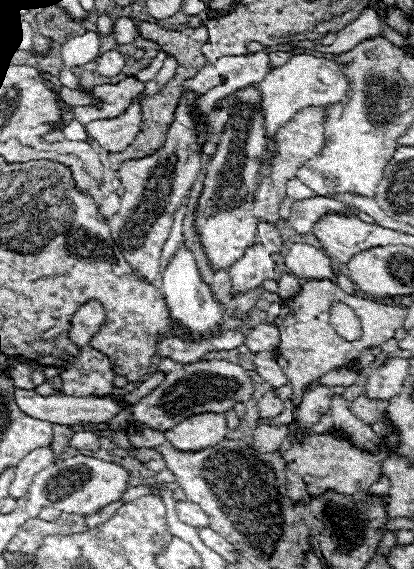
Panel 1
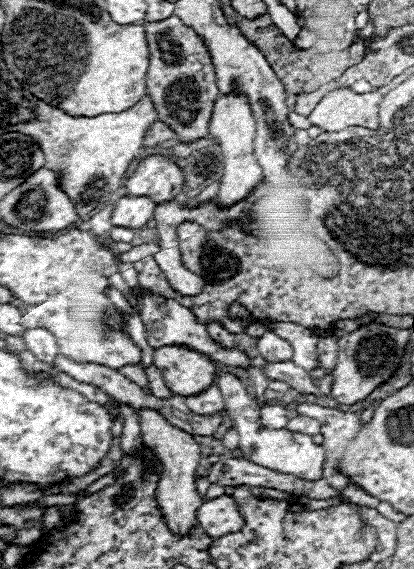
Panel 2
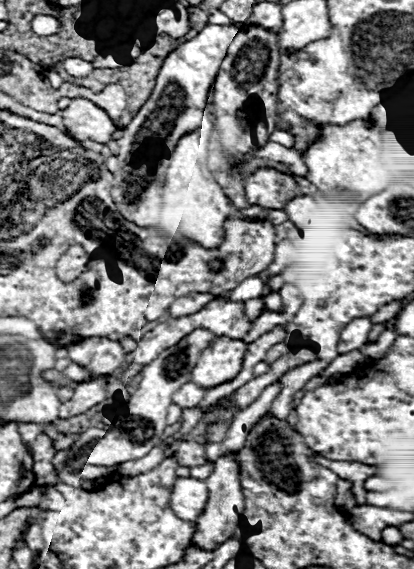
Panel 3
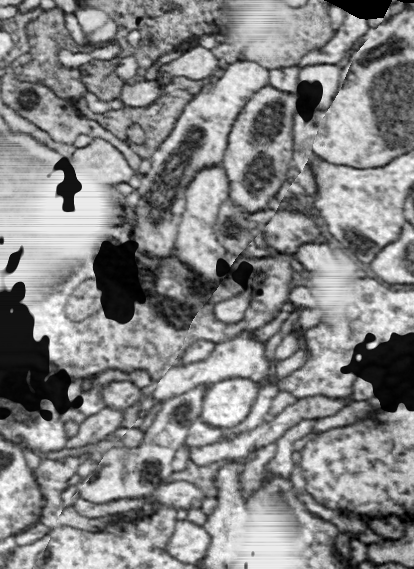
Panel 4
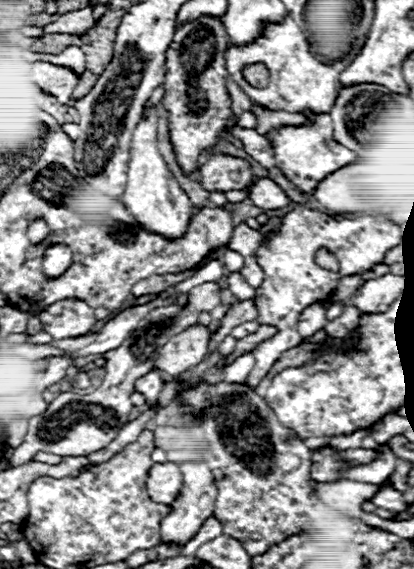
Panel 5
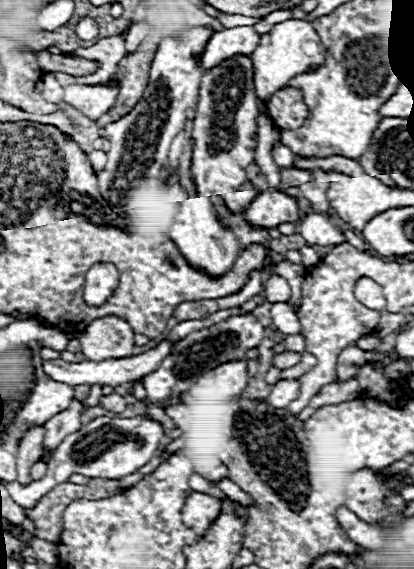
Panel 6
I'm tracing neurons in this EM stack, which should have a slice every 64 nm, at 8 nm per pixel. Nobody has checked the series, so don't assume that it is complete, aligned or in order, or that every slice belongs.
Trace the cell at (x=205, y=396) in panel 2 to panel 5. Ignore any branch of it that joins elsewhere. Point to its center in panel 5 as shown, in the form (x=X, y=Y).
(x=151, y=385)

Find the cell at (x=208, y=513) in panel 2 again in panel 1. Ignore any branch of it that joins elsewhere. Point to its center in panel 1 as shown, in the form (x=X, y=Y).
(x=180, y=557)

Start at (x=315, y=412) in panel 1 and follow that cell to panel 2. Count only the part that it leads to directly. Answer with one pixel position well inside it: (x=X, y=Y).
(x=41, y=344)

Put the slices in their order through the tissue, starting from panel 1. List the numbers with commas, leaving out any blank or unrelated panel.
1, 6, 5, 3, 4, 2

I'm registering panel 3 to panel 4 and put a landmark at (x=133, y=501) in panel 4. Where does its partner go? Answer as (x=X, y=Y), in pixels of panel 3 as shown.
(x=130, y=460)

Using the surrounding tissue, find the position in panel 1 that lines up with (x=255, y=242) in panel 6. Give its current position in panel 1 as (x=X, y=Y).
(x=244, y=290)

